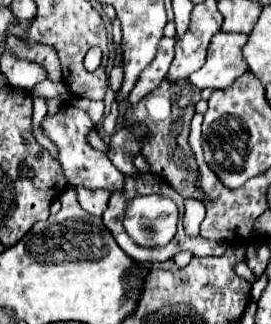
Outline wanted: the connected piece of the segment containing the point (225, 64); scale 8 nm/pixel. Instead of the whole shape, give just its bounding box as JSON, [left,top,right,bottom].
[189,31,247,89]

